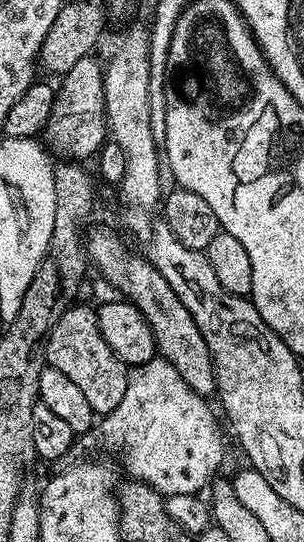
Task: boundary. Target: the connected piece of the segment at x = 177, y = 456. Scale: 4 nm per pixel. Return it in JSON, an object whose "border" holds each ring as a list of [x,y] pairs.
{"border":[[[156,356],[128,373],[125,396],[113,412],[97,422],[97,435],[111,450],[120,450],[132,479],[149,484],[160,494],[199,494],[211,486],[223,462],[223,434],[211,411],[210,401],[189,388],[177,368],[163,357]]]}

